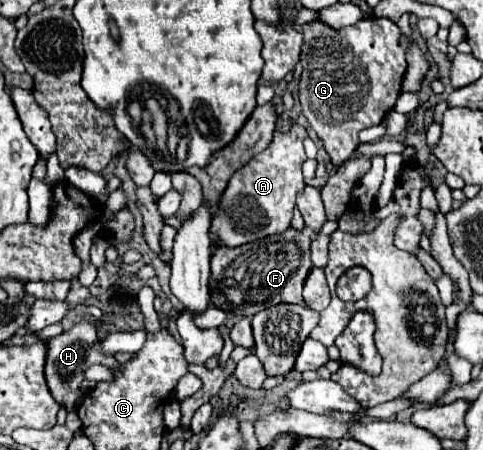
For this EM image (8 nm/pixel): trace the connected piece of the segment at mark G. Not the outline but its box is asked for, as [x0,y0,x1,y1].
[300,19,406,167]

